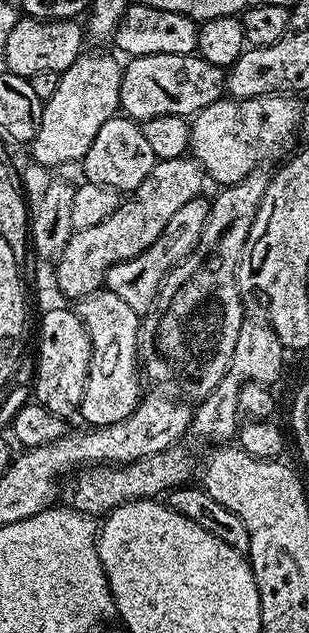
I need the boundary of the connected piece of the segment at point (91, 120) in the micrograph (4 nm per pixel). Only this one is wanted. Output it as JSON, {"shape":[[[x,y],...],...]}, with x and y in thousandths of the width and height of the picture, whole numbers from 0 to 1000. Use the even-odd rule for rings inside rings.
{"shape":[[[262,84],[227,109],[194,114],[188,147],[139,158],[136,191],[97,237],[100,250],[149,265],[181,267],[204,258],[256,259],[304,216],[317,216],[317,204],[388,175],[388,136],[401,114],[392,95],[362,87],[285,85]]]}

